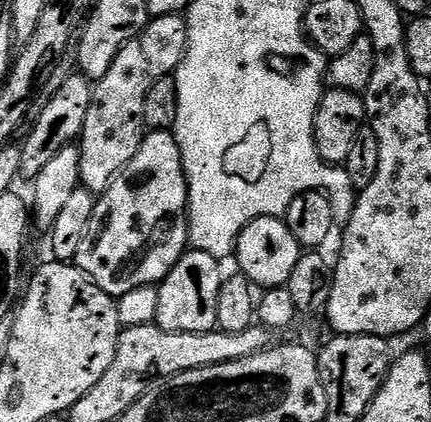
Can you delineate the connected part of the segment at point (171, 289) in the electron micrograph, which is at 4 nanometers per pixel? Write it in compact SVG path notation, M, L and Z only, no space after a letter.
M189 249L158 286L155 325L166 332L210 332L217 329L221 263L201 250Z

